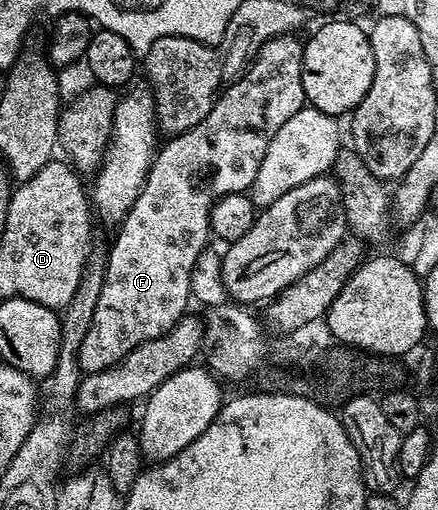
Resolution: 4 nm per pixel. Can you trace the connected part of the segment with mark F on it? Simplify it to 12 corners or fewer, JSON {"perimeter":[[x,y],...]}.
{"perimeter":[[269,36],[206,119],[159,146],[82,339],[109,369],[185,316],[212,204],[250,189],[305,108]]}

